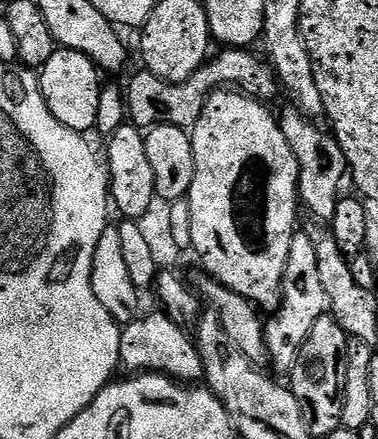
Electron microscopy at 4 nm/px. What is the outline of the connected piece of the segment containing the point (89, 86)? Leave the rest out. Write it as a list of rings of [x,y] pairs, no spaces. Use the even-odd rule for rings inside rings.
[[[55,48],[52,59],[44,63],[40,70],[40,84],[44,103],[48,103],[48,111],[64,127],[86,135],[98,121],[98,112],[102,109],[102,81],[100,70],[93,59],[75,49]]]

